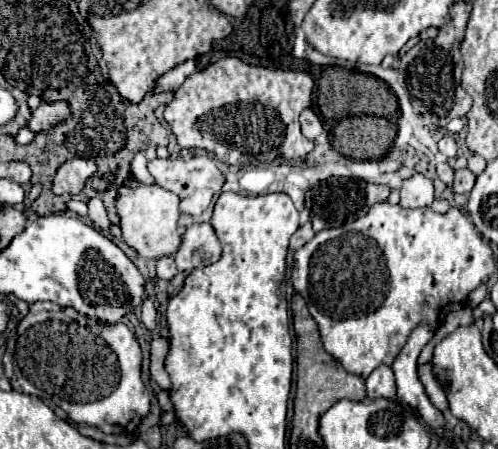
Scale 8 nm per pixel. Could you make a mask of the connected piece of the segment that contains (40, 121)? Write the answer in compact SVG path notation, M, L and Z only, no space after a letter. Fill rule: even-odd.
M51 102L51 104L41 104L37 110L33 110L33 116L29 120L29 128L33 132L49 132L51 126L65 122L71 118L71 108L67 102Z

